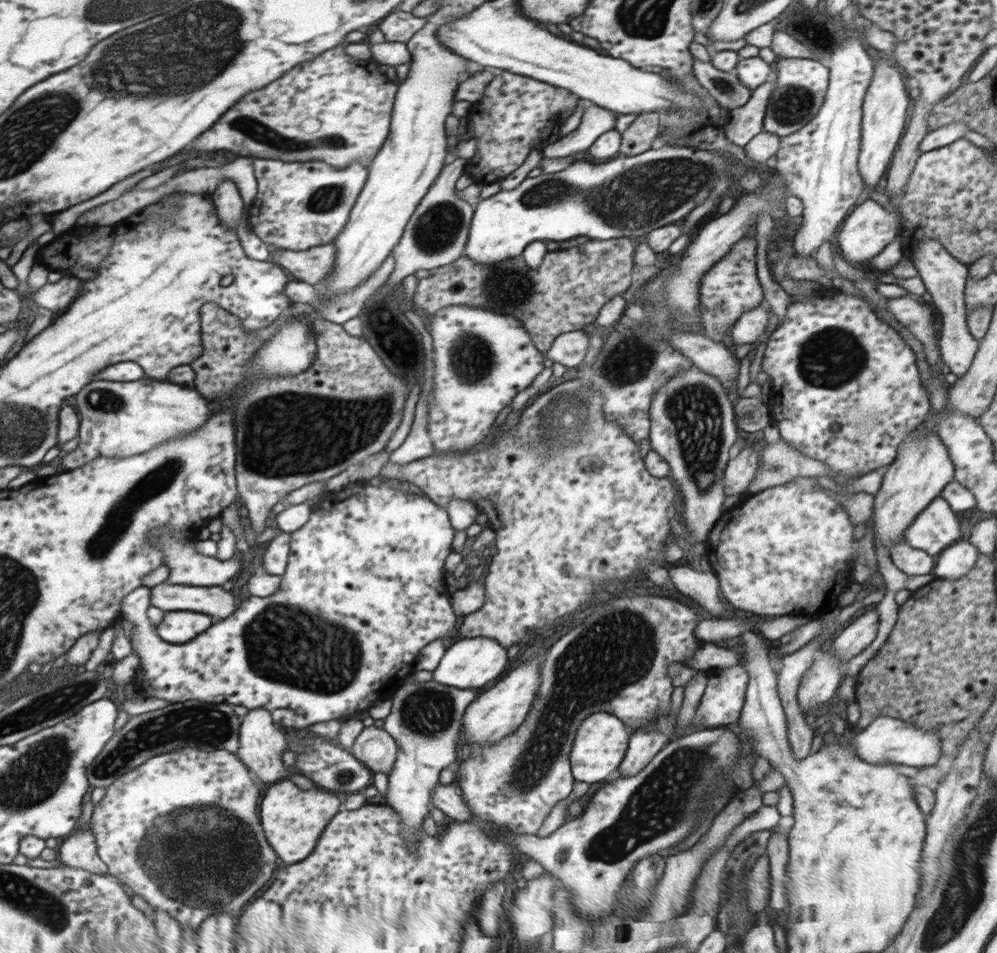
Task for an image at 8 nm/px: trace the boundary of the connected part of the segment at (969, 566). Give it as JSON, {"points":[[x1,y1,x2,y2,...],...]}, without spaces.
{"points":[[957,540,939,554,934,568,936,578,946,580,962,578,974,568,979,553,969,540]]}

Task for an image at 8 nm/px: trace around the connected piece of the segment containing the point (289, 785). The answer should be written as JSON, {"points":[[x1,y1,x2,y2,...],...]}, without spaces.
{"points":[[290,780,272,783,270,788,266,786,264,790,266,794,261,796,262,828,264,828,264,834,270,846,288,864,304,860,316,848,320,832,324,832,326,824,338,814,340,798,334,794,326,794,326,792,318,792,314,789,300,790]]}

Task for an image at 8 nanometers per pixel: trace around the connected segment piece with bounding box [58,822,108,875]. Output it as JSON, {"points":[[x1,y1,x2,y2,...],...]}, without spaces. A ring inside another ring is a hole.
{"points":[[90,822,78,830,73,836,63,838,58,845,58,859,66,867,80,868,98,875,107,875,106,864,100,860,97,853,96,839,92,835]]}

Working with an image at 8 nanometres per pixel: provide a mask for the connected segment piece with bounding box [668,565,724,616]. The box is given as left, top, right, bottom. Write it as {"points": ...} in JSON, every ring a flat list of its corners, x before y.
{"points":[[669,565,670,582,682,594,696,600,702,608,706,608,712,616,724,616,724,604,720,600,719,580,715,573,694,571,691,567,675,567]]}

